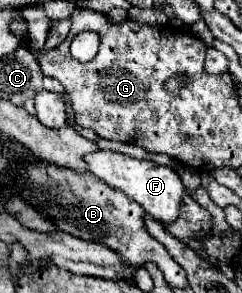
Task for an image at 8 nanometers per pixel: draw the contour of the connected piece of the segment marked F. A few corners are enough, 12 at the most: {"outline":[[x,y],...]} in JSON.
{"outline":[[98,150],[90,172],[162,224],[180,218],[176,170]]}

